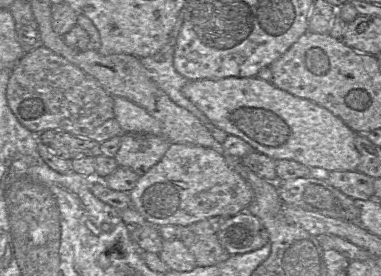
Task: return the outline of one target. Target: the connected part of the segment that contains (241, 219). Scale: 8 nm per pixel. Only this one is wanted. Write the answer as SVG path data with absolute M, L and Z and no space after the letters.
M247 211L227 217L220 225L217 237L230 256L260 249L269 242L263 223Z

